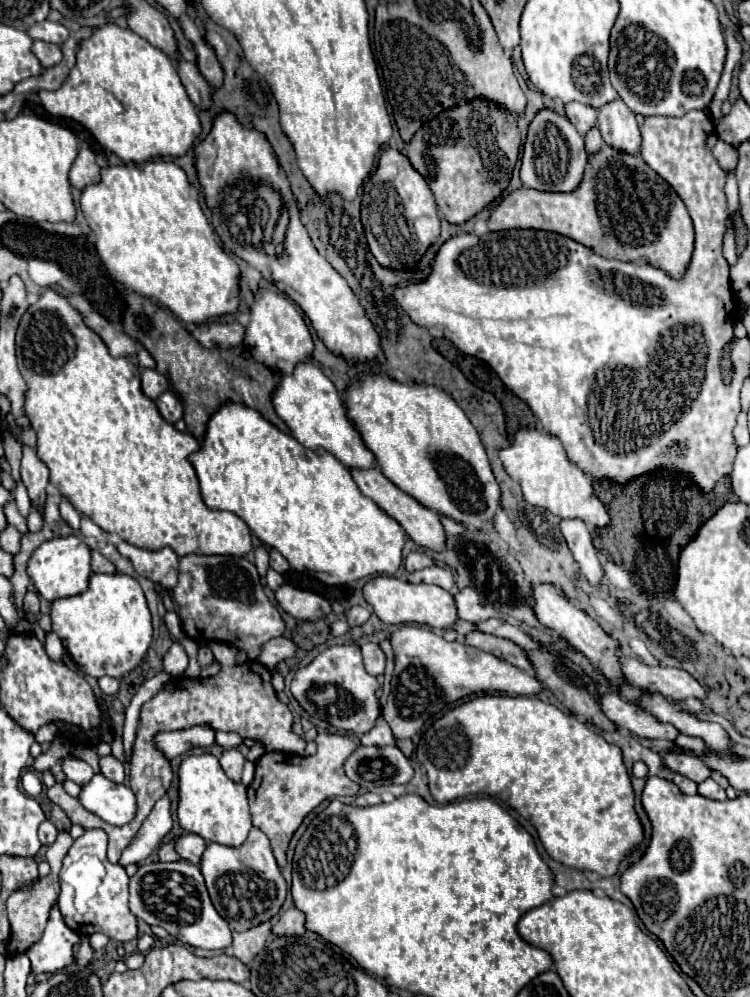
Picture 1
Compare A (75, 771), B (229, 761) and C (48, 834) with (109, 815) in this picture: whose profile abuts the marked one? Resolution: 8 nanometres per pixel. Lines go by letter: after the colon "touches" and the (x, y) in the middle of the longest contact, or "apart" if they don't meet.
A: touches (89, 781)
B: apart
C: apart

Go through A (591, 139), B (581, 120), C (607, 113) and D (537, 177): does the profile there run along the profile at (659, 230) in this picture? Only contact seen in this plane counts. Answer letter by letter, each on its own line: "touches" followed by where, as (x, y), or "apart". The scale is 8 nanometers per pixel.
A: touches (597, 151)
B: apart
C: touches (619, 150)
D: touches (559, 191)

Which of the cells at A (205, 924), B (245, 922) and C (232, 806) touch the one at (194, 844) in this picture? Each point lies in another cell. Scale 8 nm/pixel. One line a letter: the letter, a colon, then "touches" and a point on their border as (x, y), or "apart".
A: touches (189, 861)
B: touches (202, 852)
C: touches (197, 834)

